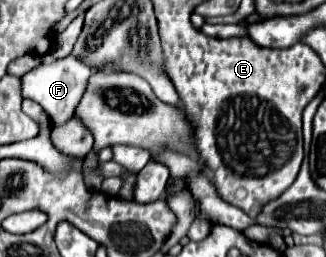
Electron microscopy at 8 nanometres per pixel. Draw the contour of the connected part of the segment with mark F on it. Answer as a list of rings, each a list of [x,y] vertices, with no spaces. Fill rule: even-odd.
[[[63,58],[55,64],[39,64],[23,76],[23,98],[33,98],[39,102],[47,110],[55,128],[63,126],[67,120],[71,120],[77,102],[81,102],[81,94],[85,94],[85,82],[89,82],[91,74],[93,72],[75,58]]]

